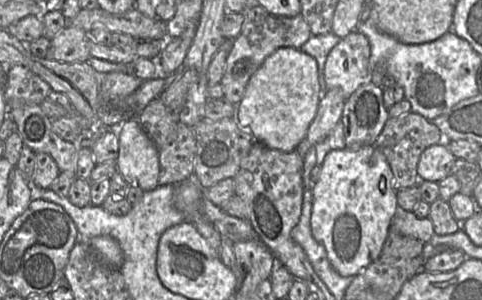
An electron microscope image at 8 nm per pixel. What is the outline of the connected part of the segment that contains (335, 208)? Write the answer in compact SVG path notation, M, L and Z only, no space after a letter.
M375 146L330 151L313 189L311 233L321 243L328 261L343 277L354 277L381 255L397 209L397 190L385 155Z

